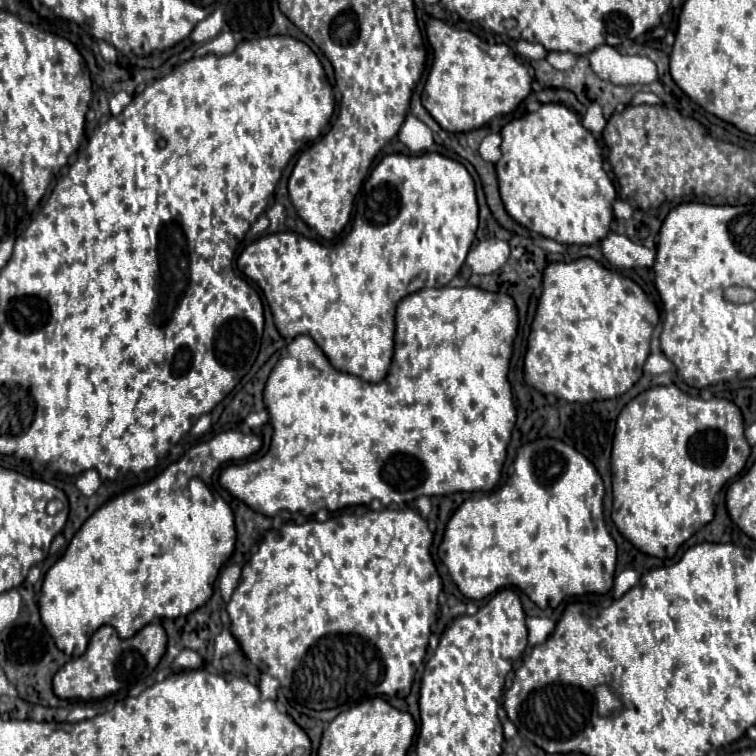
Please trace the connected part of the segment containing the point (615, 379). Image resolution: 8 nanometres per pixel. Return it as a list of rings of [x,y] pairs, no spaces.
[[[579,258],[573,262],[551,262],[545,272],[543,272],[543,292],[539,296],[539,304],[535,310],[535,318],[531,324],[531,332],[527,338],[527,352],[525,352],[525,362],[523,362],[523,378],[529,386],[537,388],[543,394],[553,394],[557,398],[563,398],[567,402],[593,402],[593,400],[607,400],[607,398],[617,398],[619,394],[625,394],[643,374],[643,364],[649,356],[649,342],[651,342],[651,334],[653,328],[659,322],[659,312],[655,308],[655,304],[645,296],[645,292],[629,278],[611,272],[607,268],[603,268],[599,262],[595,262],[593,258]]]

